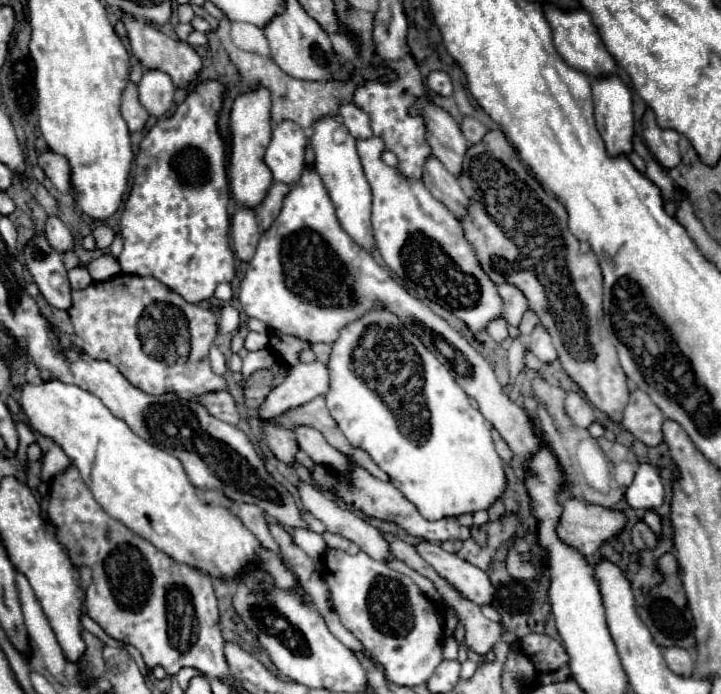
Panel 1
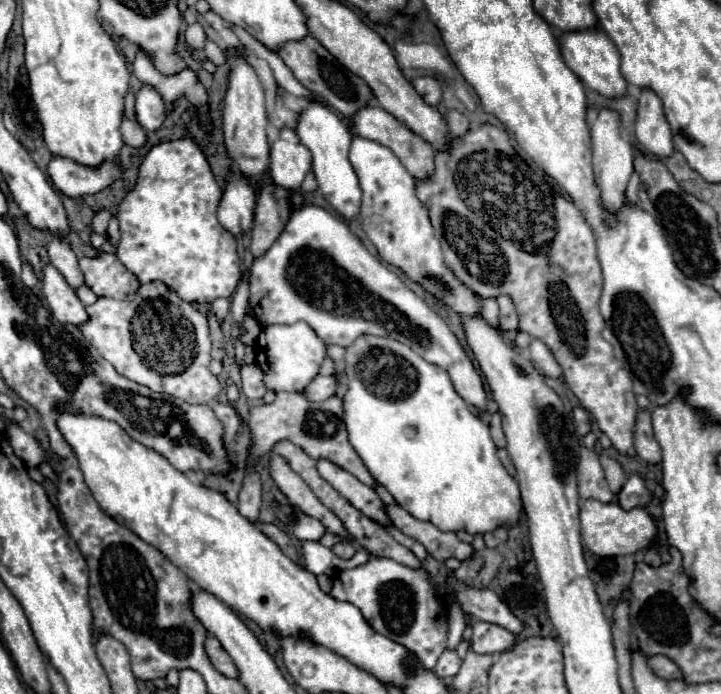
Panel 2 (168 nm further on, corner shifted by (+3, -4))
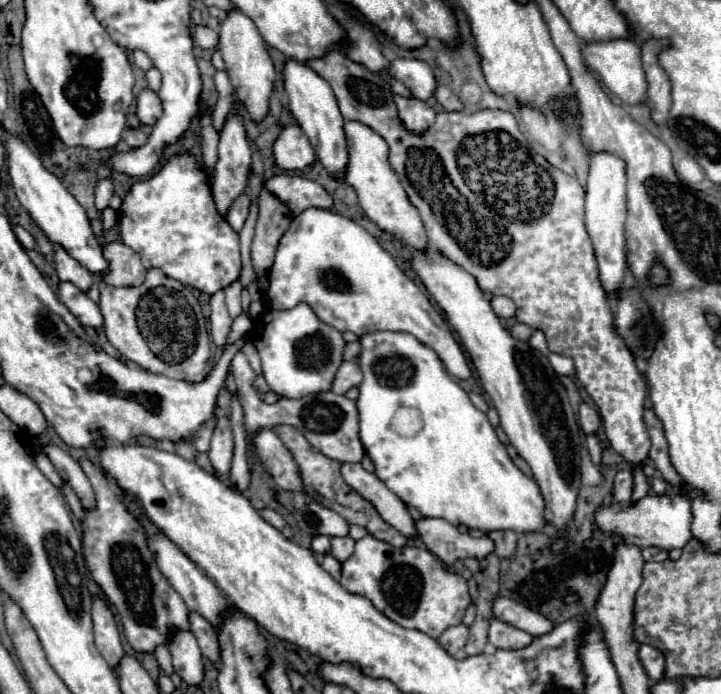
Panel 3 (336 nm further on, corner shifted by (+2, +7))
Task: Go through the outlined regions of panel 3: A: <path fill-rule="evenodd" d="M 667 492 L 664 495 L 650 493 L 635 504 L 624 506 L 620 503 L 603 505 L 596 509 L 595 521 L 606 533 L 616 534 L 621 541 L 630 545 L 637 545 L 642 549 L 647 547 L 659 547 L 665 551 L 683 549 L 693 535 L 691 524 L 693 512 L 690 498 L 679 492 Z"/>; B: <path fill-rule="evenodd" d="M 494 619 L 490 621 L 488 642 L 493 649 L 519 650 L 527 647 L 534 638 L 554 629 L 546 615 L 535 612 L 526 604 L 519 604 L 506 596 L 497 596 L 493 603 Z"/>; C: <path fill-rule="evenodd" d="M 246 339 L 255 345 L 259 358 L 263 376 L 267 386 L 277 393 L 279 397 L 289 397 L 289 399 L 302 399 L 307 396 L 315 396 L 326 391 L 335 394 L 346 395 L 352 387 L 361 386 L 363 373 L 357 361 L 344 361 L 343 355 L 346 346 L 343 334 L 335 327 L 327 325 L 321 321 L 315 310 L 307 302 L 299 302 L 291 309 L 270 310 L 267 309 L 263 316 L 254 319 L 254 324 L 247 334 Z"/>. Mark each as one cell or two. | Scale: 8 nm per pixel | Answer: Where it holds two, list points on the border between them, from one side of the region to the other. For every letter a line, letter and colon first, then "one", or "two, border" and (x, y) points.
A: one
B: two, border (494, 618), (496, 617), (499, 620), (525, 630), (534, 637)
C: two, border (344, 361), (334, 375), (331, 385), (332, 390)

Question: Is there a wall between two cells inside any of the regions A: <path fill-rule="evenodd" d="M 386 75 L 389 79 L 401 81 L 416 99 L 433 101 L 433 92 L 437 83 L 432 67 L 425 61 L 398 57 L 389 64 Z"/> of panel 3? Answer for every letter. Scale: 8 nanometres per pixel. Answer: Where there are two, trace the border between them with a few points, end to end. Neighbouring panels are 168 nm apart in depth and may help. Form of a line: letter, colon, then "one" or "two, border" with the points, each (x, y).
A: one

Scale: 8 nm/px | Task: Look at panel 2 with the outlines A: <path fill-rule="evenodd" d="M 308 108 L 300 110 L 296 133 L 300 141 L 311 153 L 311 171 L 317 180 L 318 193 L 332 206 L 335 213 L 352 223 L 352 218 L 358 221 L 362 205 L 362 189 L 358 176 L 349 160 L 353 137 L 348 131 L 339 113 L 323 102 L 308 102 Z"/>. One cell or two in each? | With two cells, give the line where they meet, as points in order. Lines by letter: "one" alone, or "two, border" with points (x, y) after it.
A: one

